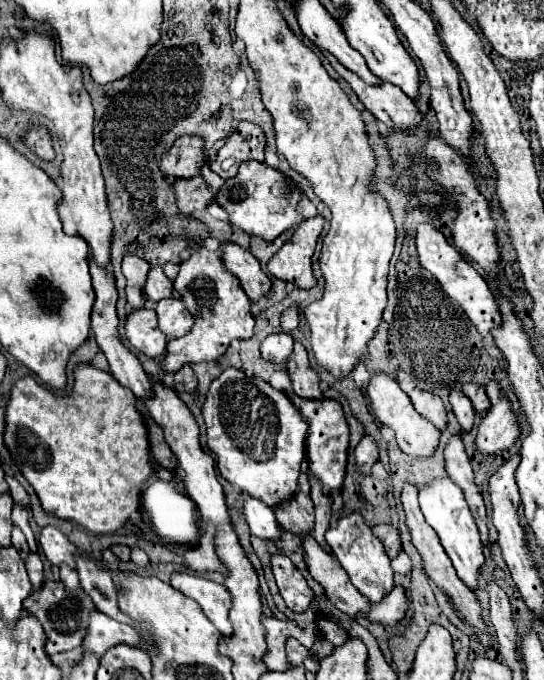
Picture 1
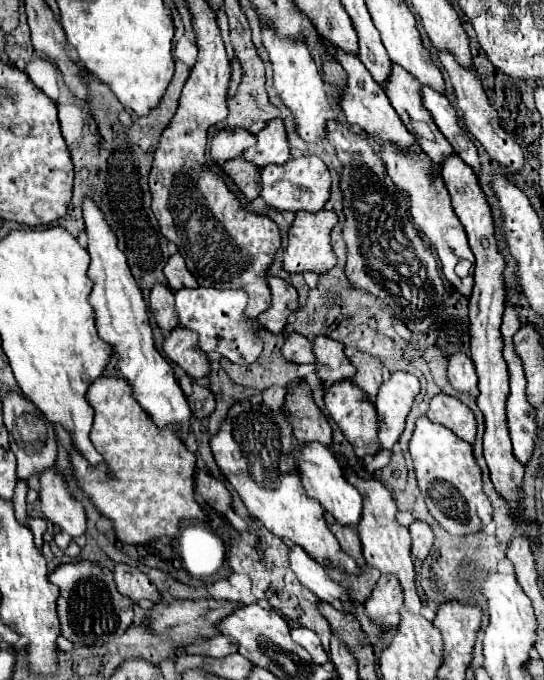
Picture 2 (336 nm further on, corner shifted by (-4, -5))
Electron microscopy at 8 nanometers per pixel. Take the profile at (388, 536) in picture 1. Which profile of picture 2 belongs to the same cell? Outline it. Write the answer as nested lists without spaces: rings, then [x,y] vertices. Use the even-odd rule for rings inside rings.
[[[416,520],[410,524],[410,534],[412,534],[412,556],[418,560],[424,560],[434,542],[432,528],[426,522]]]

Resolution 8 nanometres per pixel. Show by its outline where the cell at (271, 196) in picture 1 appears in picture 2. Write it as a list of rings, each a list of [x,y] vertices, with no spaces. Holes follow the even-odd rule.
[[[318,156],[290,158],[286,164],[270,164],[260,170],[262,174],[262,198],[270,208],[288,212],[318,212],[330,198],[330,172]]]

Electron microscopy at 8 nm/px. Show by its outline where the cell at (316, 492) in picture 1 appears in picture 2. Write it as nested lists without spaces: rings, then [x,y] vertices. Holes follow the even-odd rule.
[[[298,380],[292,388],[288,388],[284,410],[290,416],[298,442],[322,442],[326,446],[332,444],[332,428],[328,418],[314,404],[306,380]]]

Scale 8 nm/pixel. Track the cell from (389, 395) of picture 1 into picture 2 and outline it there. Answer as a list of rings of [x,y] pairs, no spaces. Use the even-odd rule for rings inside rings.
[[[422,416],[416,420],[410,454],[426,506],[446,532],[456,536],[474,534],[492,520],[492,504],[482,490],[482,472],[472,456],[472,444],[460,440],[452,430]]]

